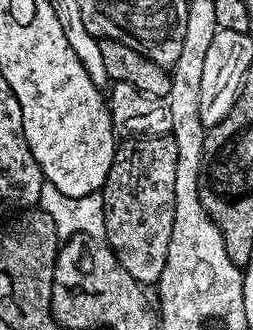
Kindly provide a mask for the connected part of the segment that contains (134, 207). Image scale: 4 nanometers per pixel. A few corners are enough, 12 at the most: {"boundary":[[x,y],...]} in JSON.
{"boundary":[[172,135],[122,139],[104,239],[156,285],[175,222]]}

